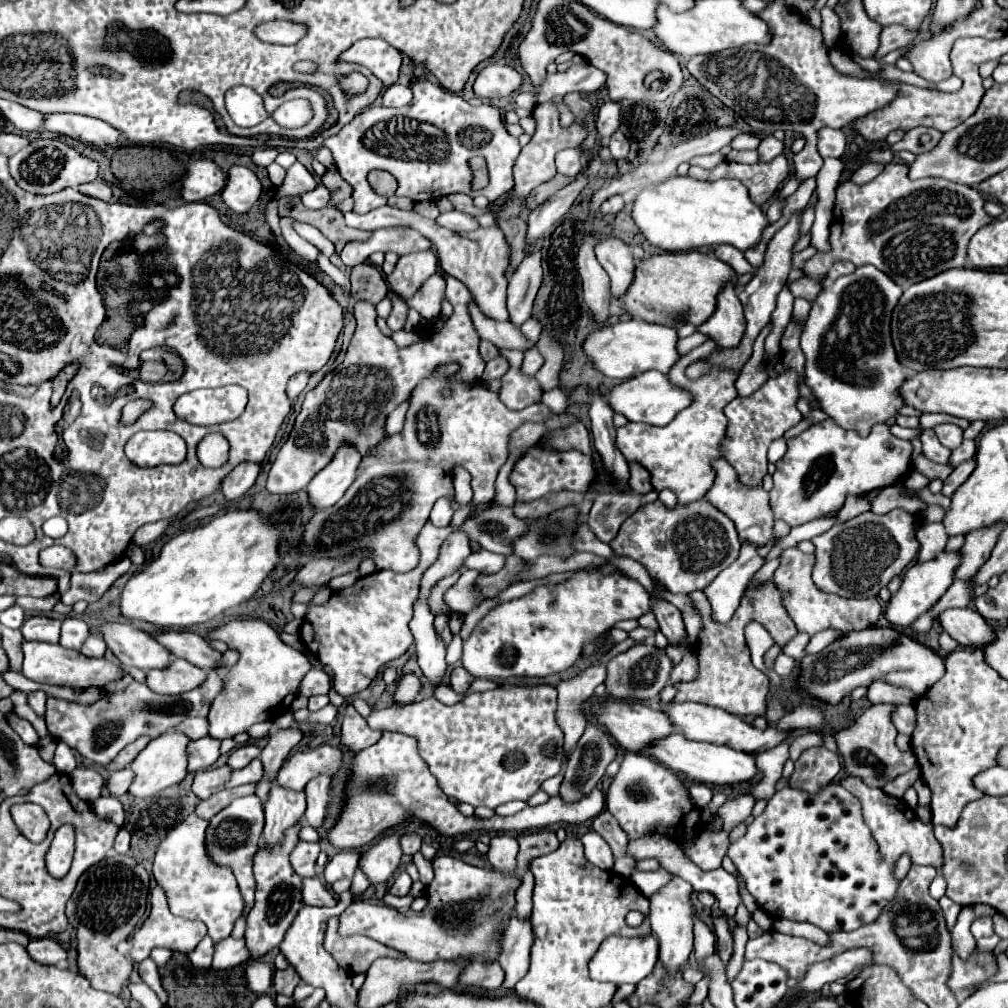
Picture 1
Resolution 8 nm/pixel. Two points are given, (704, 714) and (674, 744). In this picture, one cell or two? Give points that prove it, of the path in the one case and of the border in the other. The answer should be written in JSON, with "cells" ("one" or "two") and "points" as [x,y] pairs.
{"cells":"two","points":[[678,730],[687,739],[693,741],[726,745],[737,751],[755,754]]}

